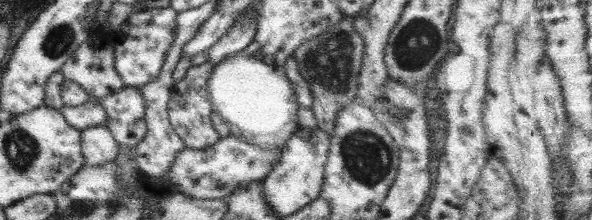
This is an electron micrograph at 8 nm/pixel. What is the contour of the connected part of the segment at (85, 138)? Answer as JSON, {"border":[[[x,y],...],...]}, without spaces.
{"border":[[[90,126],[81,131],[82,155],[90,165],[102,165],[118,157],[118,142],[106,126]]]}

